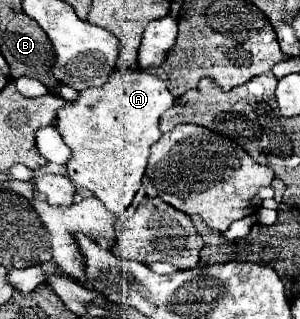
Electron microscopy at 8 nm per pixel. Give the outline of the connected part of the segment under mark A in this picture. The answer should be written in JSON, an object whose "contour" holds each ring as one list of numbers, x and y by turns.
{"contour":[[116,70,104,86,88,88,80,92,80,98,70,102,66,108,58,112,56,128,62,134,62,140,70,146,72,158,68,160,68,178,82,188,88,188,94,192,94,196,104,202,104,206,114,214,120,216,124,208,128,208,134,200,136,190,142,184,142,176,146,170,150,146,162,136,158,130,158,120,162,112,174,106,174,96,166,88,164,80,160,80,154,74,142,72,142,70]]}

